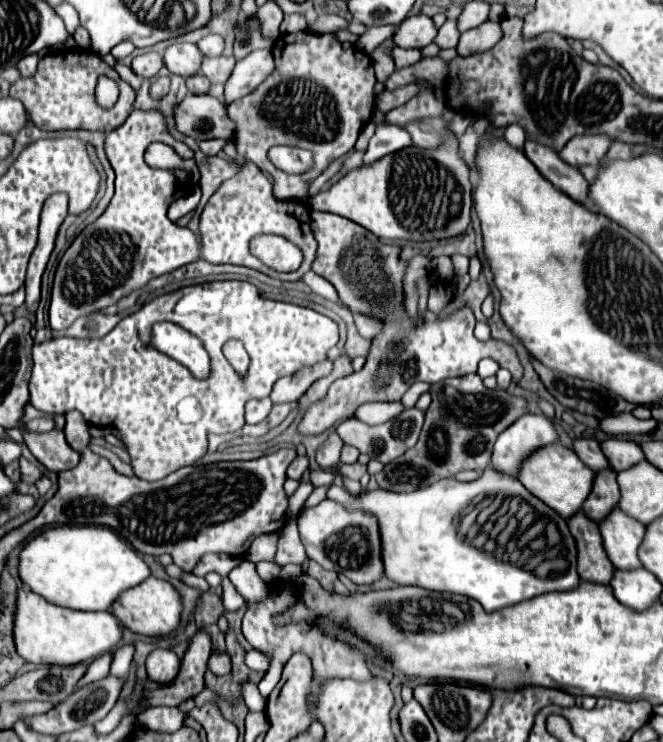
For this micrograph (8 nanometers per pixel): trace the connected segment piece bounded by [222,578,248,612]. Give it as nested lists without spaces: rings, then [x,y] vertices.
[[[224,578],[222,588],[224,588],[222,604],[224,604],[224,610],[226,610],[226,612],[236,612],[236,610],[240,610],[240,608],[248,608],[248,602],[234,590],[234,586],[230,584],[228,578]]]

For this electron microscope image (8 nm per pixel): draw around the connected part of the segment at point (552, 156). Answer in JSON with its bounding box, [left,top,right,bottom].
[524,140,588,202]

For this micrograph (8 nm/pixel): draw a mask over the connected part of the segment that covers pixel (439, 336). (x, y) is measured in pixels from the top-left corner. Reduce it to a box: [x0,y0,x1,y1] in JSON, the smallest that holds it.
[298,212,522,436]

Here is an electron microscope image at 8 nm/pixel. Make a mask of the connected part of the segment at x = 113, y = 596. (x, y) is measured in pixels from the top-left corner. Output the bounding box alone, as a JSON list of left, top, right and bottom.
[20,524,152,610]

